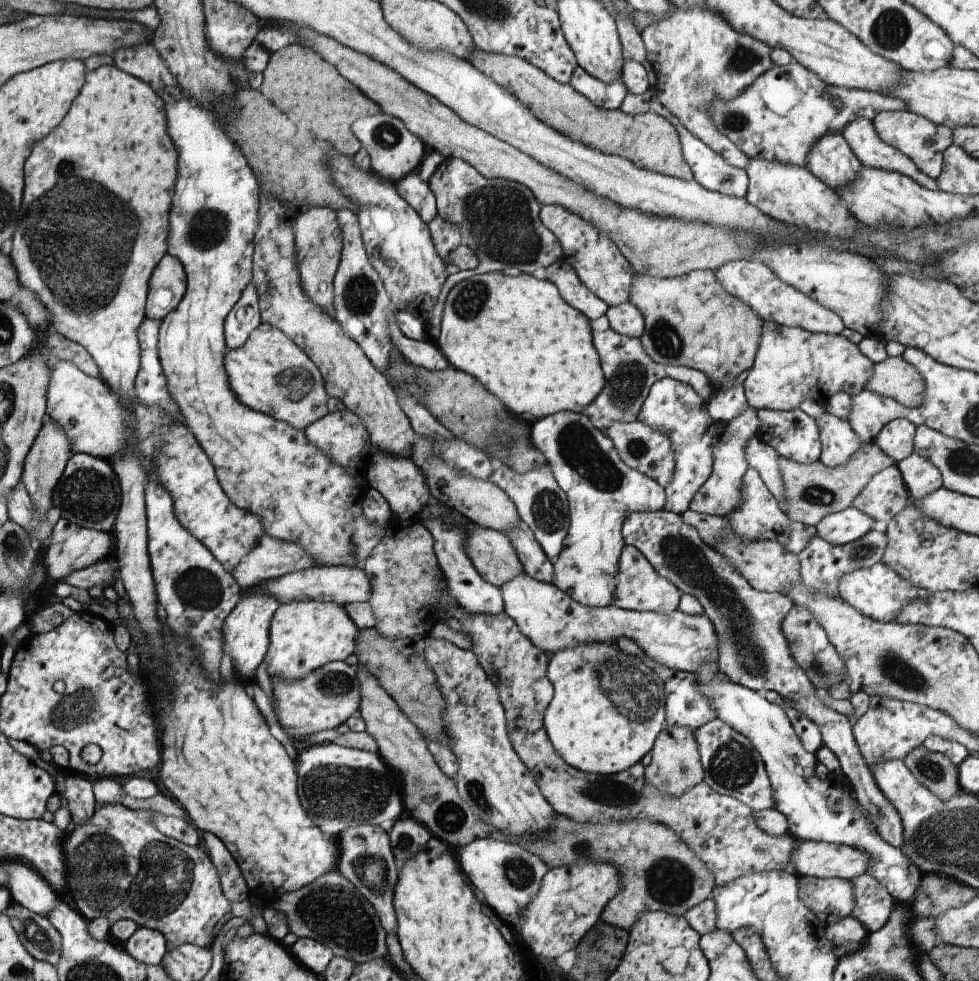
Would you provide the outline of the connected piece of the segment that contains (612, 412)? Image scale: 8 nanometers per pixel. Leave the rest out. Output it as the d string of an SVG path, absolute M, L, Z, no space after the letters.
M608 328L604 332L594 332L594 344L598 344L597 352L602 352L601 370L606 372L606 388L602 391L602 396L598 396L583 413L588 416L595 428L603 430L612 422L637 421L641 408L649 397L650 388L653 387L654 382L665 377L692 385L706 402L714 393L714 390L710 390L711 383L704 372L686 366L657 364L646 353L645 346L638 337L622 335Z

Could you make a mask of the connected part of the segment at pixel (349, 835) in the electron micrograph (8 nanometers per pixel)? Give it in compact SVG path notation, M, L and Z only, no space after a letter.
M368 824L350 826L340 834L341 855L337 871L341 873L376 910L385 933L396 934L398 918L394 909L394 888L398 884L399 868L390 848L388 831Z

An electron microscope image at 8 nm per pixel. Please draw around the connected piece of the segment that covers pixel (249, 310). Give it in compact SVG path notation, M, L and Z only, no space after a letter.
M254 280L244 291L241 300L225 321L225 343L229 350L236 350L246 343L248 336L261 324L259 297Z

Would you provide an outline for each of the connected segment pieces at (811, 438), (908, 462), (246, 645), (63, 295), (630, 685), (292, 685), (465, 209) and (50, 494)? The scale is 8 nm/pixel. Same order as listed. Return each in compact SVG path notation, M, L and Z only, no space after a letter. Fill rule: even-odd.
M761 409L757 414L761 420L758 438L768 446L772 446L779 457L805 464L812 464L820 459L822 444L820 444L819 430L814 418L810 418L800 409L790 411Z
M913 453L905 460L896 464L902 474L904 485L909 493L909 500L922 500L928 494L943 487L943 477L940 470L930 460Z
M248 594L234 606L234 610L224 618L222 638L224 646L222 652L228 654L232 660L234 674L244 683L254 679L255 672L260 664L265 661L266 652L269 651L270 624L281 604L268 596L268 594Z
M115 65L100 66L96 70L89 72L85 79L85 87L81 89L79 96L74 98L68 114L64 116L61 124L56 130L42 138L38 142L40 146L34 144L34 150L30 156L30 164L26 164L26 196L22 198L22 224L26 230L18 230L14 236L14 250L9 257L17 268L18 280L24 288L32 290L39 296L46 310L50 312L51 328L67 339L80 344L86 348L97 362L101 372L102 380L109 385L109 389L118 396L118 402L126 398L126 410L132 414L132 396L134 396L134 378L138 374L140 366L140 346L138 346L138 326L142 324L145 316L145 305L148 303L150 276L156 271L158 264L167 254L166 238L168 238L168 214L170 214L170 204L174 182L177 176L178 152L172 143L168 128L166 126L165 102L158 96L154 89L145 81L123 72ZM20 244L28 246L24 254L20 254ZM20 260L30 260L32 266L20 266Z
M586 642L586 644L578 644L578 646L568 646L562 648L558 652L552 654L552 660L549 665L549 678L554 686L554 699L550 704L548 711L545 713L544 724L546 733L553 744L553 748L557 750L568 765L578 768L583 772L593 774L619 774L628 768L640 762L654 746L656 736L661 735L664 729L664 690L662 690L662 682L656 672L649 670L646 664L643 664L636 656L630 656L617 646L616 643L610 642Z
M333 661L329 664L322 666L310 672L306 678L302 680L280 680L280 678L274 678L274 705L276 706L276 718L280 722L280 726L284 728L286 736L292 740L292 742L298 742L298 740L306 740L310 734L314 732L321 732L324 730L331 730L338 728L346 723L361 707L361 690L360 682L357 678L357 667L349 666L344 661Z
M457 157L448 158L441 163L427 184L437 203L437 215L456 224L462 232L461 245L450 255L450 262L459 269L459 272L446 280L441 296L438 296L436 308L432 312L432 320L429 321L428 335L430 339L436 341L438 334L441 334L441 320L447 296L456 284L473 275L495 271L502 273L507 268L517 268L521 273L532 275L538 268L549 268L550 264L561 260L564 250L556 234L545 228L540 218L542 205L525 185L500 179L487 179L468 162Z
M47 418L25 459L21 478L34 510L45 514L53 508L54 488L57 488L58 480L64 475L72 453L73 449L70 447L70 440L64 428L60 428L56 422Z

